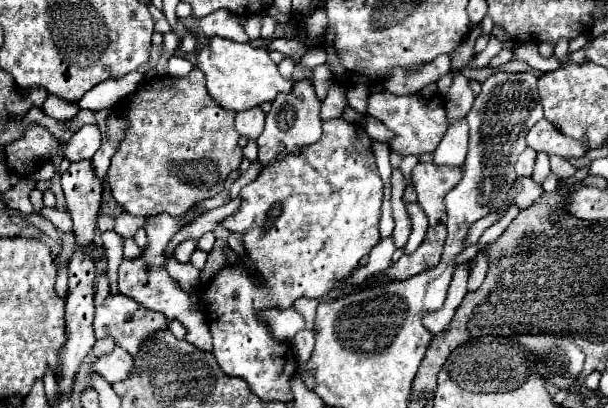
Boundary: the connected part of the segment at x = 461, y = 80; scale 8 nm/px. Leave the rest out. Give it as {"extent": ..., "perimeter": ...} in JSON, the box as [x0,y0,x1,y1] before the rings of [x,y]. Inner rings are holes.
{"extent":[445,71,475,121],"perimeter":[[[449,71],[449,73],[453,75],[453,83],[451,83],[451,87],[449,87],[447,95],[445,95],[445,103],[447,103],[447,117],[449,117],[449,121],[455,121],[455,119],[461,119],[461,117],[465,117],[469,113],[475,97],[473,97],[473,91],[469,87],[469,81],[461,73],[453,73],[453,71]]]}

